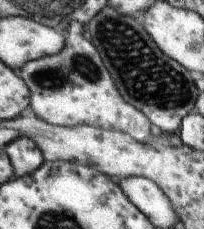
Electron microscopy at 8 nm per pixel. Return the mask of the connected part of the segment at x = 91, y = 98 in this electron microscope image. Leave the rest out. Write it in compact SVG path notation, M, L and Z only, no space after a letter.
M76 22L70 23L65 38L64 50L58 54L28 60L17 71L30 92L29 108L32 113L50 125L88 125L102 130L124 132L140 144L150 141L150 122L120 98L106 68L100 62L98 52L88 40L82 38L82 26Z

